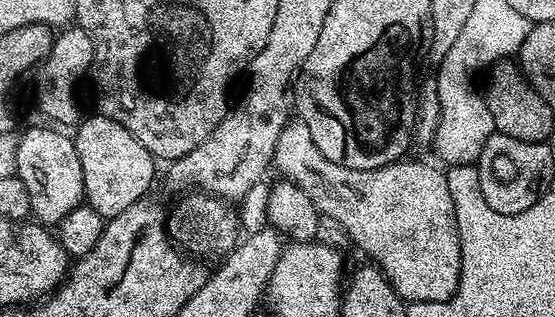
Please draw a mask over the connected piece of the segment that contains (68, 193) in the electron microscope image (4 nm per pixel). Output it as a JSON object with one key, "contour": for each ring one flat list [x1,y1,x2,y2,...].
{"contour":[[56,126,28,128,19,133,16,175,22,178,30,194,32,216,45,226,58,226,62,218,85,203,82,162,78,162,76,141]]}

